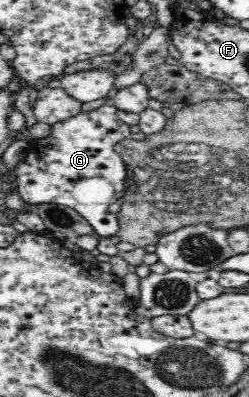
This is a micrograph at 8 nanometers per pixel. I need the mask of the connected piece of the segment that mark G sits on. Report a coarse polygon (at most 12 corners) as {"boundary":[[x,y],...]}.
{"boundary":[[112,103],[51,126],[16,167],[29,205],[119,230],[131,128]]}

